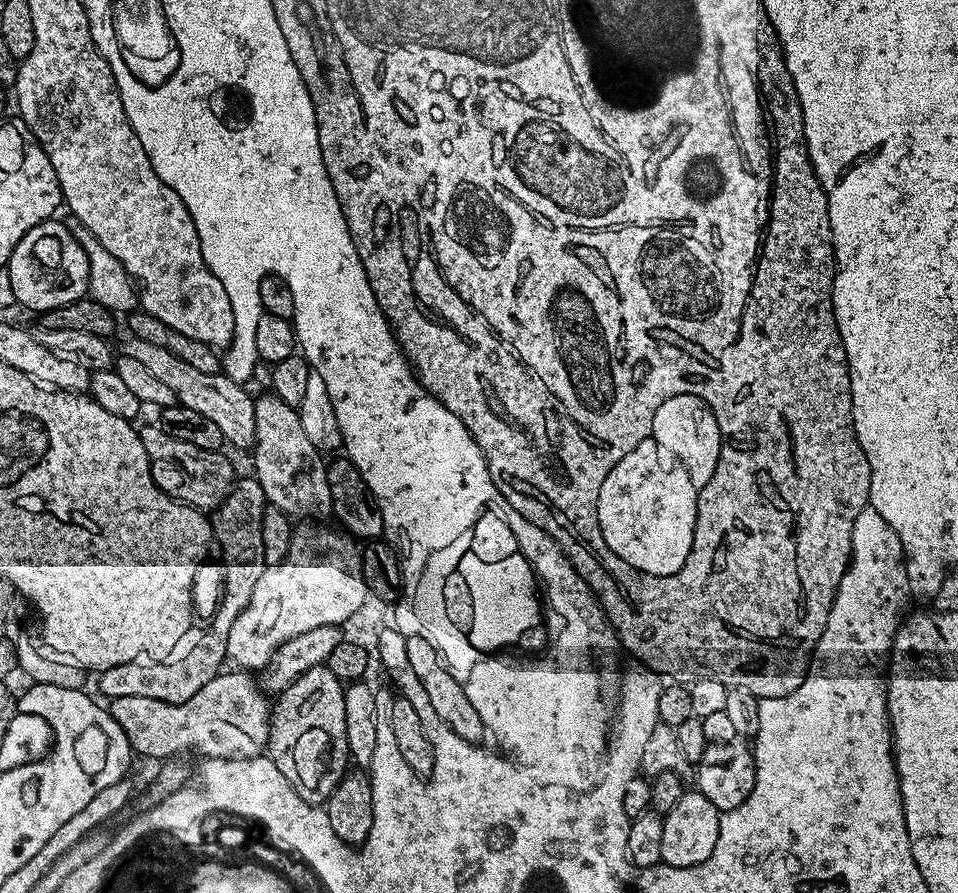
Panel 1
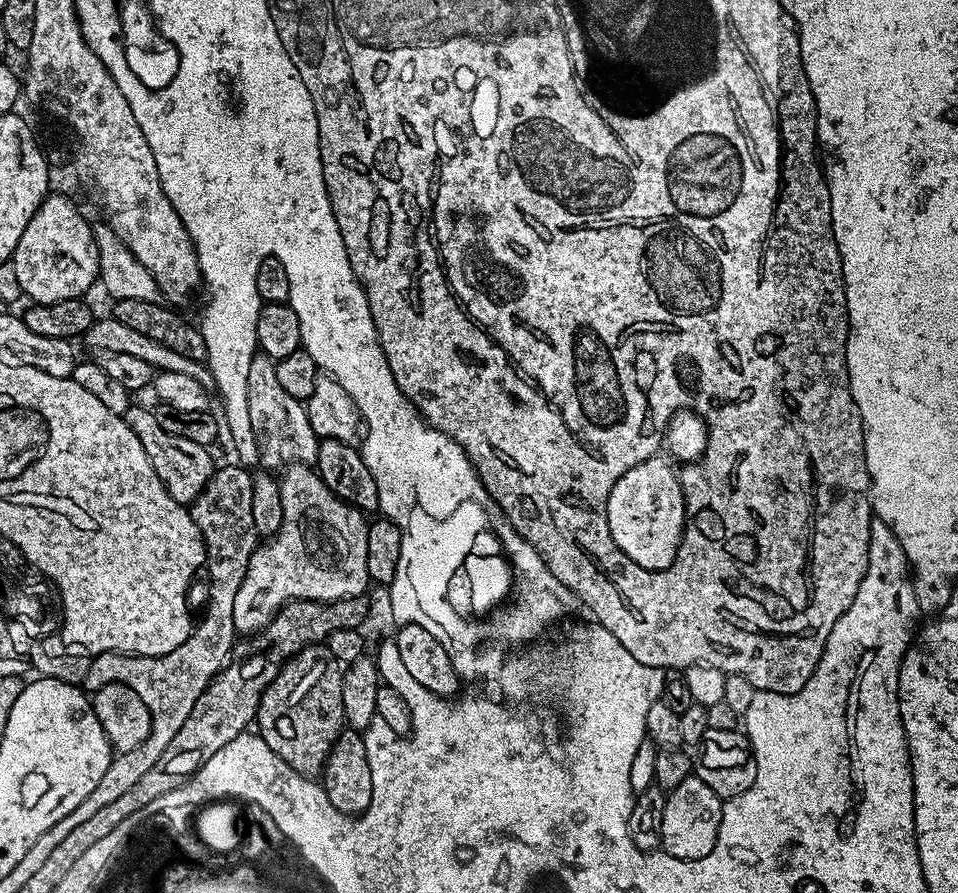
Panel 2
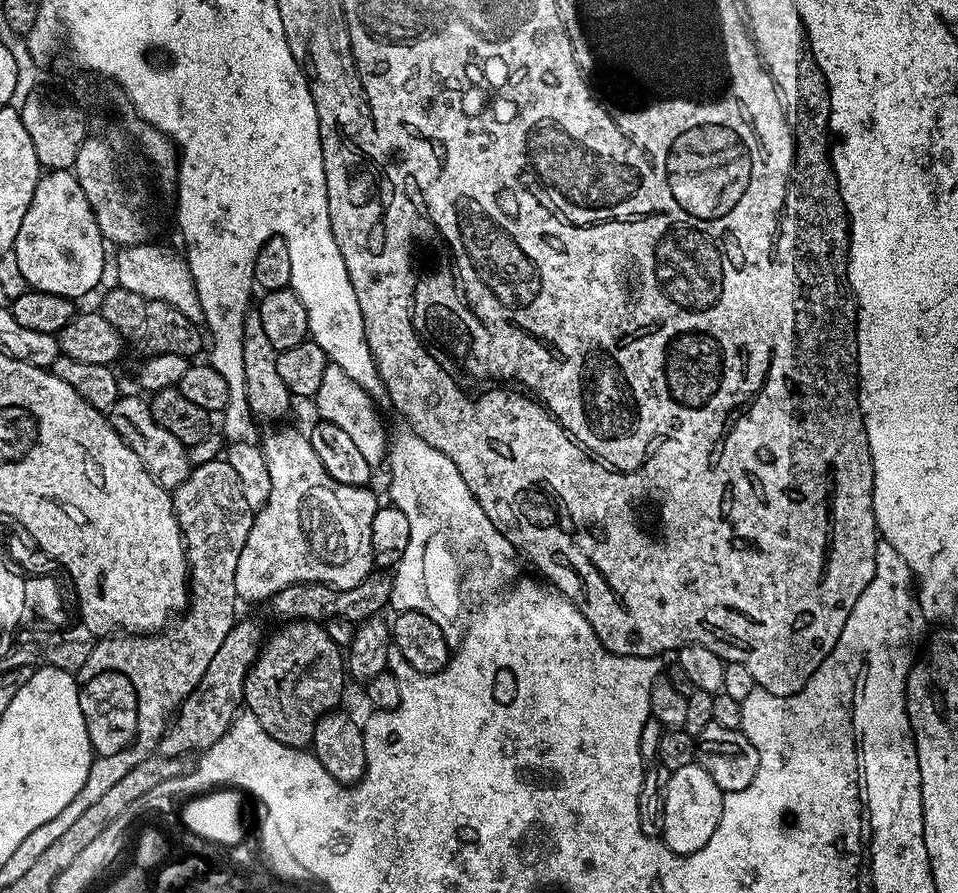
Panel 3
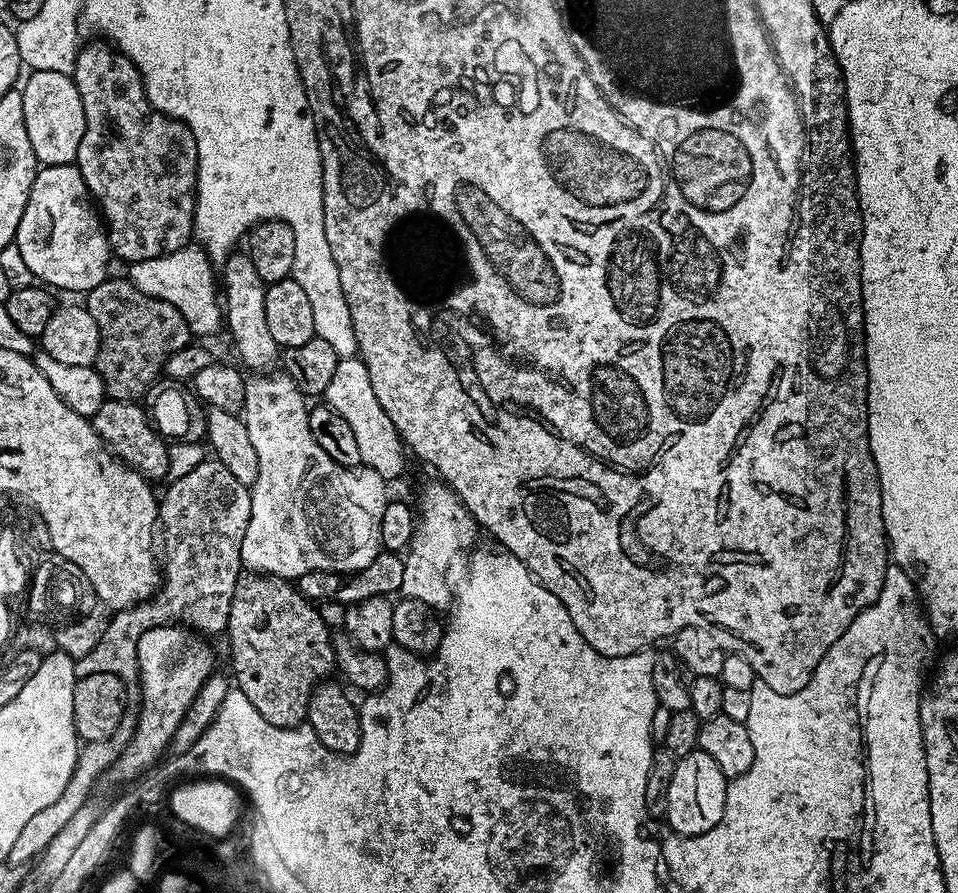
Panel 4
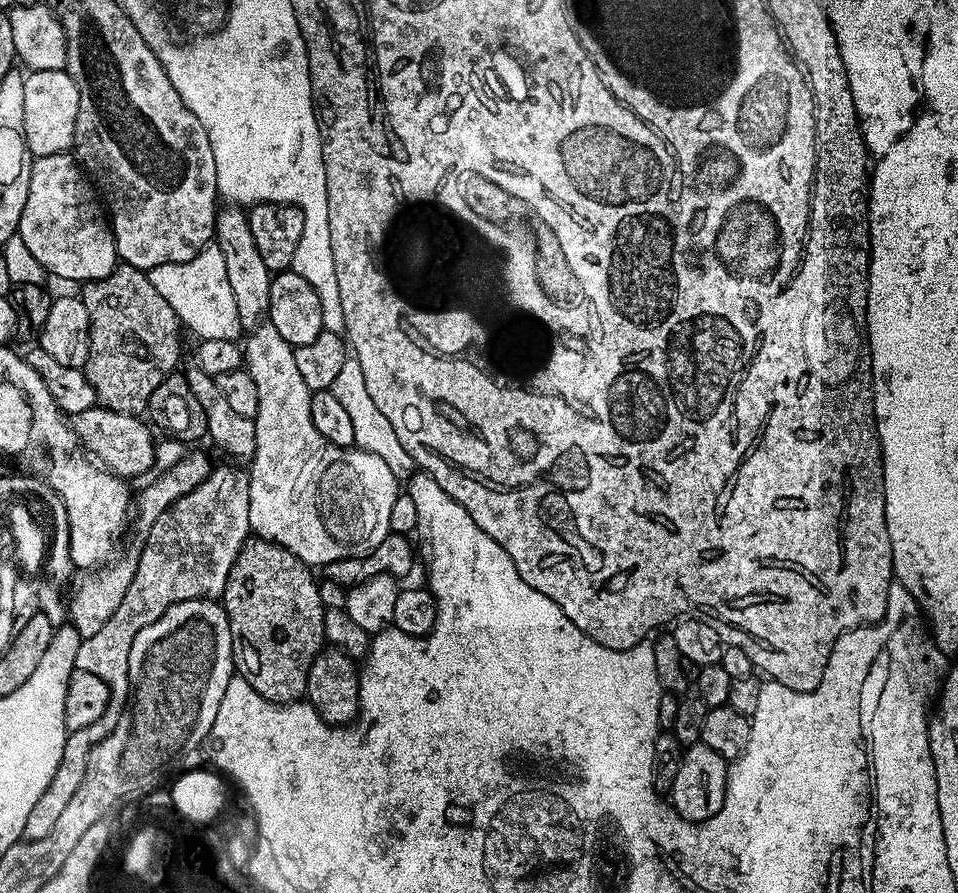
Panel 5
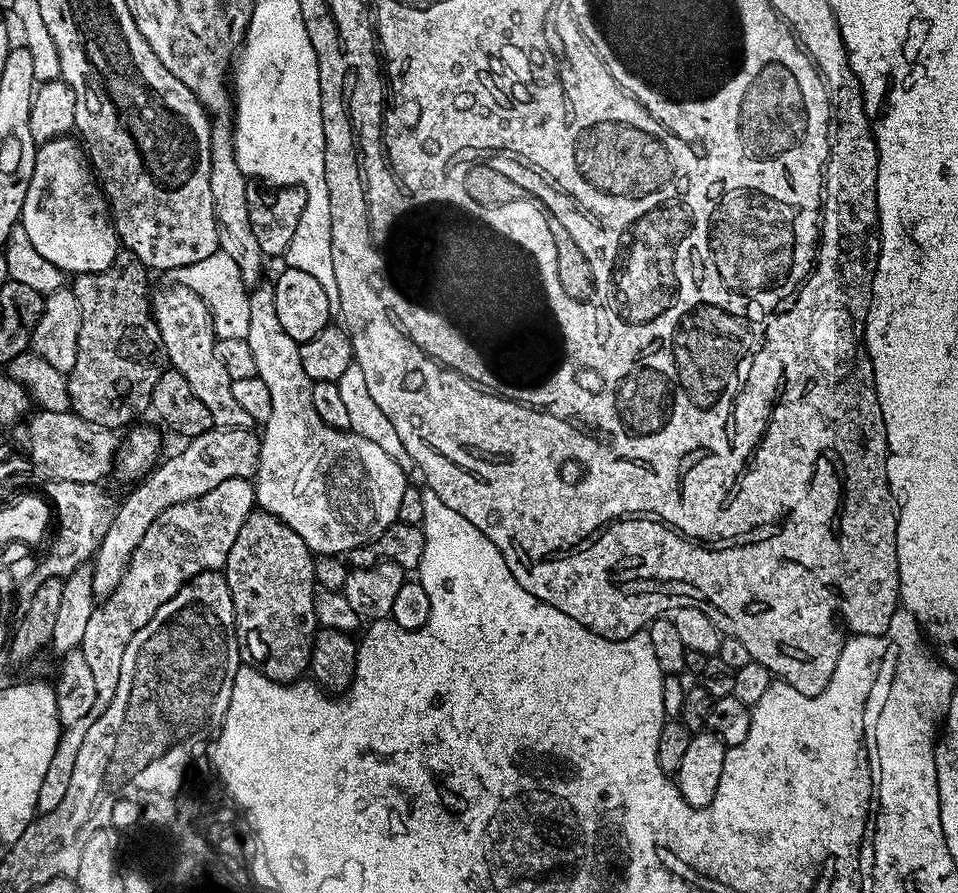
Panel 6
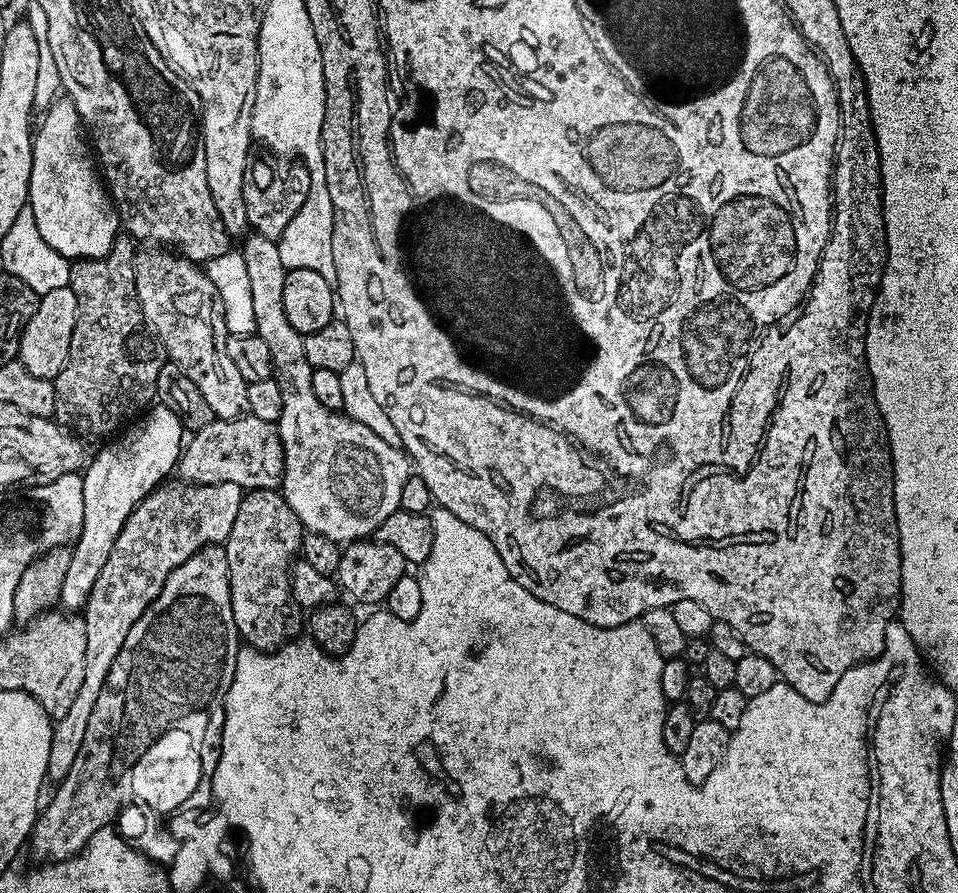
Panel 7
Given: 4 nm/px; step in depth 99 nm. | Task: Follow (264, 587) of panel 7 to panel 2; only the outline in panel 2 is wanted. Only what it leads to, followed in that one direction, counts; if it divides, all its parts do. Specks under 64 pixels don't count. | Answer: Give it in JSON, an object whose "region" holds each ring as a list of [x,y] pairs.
{"region":[[[317,642],[299,649],[297,656],[292,656],[280,668],[277,676],[273,675],[260,695],[260,705],[256,711],[255,727],[258,734],[298,774],[316,778],[323,773],[324,764],[328,761],[334,742],[345,731],[344,711],[342,710],[342,664],[323,643]]]}

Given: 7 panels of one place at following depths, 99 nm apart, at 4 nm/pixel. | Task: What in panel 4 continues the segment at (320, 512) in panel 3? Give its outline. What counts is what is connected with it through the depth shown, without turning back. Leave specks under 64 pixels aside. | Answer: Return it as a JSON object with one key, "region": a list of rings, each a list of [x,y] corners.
{"region":[[[282,370],[252,374],[245,379],[242,419],[258,454],[258,478],[250,485],[250,522],[246,538],[242,538],[240,562],[249,573],[280,576],[293,582],[299,581],[302,574],[310,574],[310,570],[351,574],[370,566],[382,550],[382,510],[386,510],[390,499],[389,485],[377,472],[363,466],[342,466],[314,442],[308,425],[310,408],[304,404],[306,398]]]}

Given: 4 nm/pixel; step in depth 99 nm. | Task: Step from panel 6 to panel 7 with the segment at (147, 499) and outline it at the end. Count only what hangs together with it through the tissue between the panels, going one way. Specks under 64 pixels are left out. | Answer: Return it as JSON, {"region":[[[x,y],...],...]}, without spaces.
{"region":[[[251,414],[240,416],[237,420],[213,419],[210,426],[201,428],[183,445],[178,476],[181,481],[190,484],[221,484],[234,482],[242,490],[253,488],[281,487],[284,479],[284,447],[276,424],[262,422],[262,418],[254,418]]]}

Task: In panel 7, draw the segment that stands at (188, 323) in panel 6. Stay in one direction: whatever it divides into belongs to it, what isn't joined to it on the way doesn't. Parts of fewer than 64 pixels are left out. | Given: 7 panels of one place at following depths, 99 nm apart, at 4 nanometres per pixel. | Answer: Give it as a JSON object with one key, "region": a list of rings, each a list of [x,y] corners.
{"region":[[[172,250],[148,251],[152,252],[141,251],[135,263],[136,289],[144,323],[162,345],[167,359],[178,365],[186,374],[186,378],[190,378],[190,382],[194,382],[194,386],[202,390],[202,398],[206,398],[213,417],[218,420],[237,420],[248,412],[246,390],[249,385],[242,378],[242,374],[238,374],[238,366],[230,362],[230,354],[226,350],[230,333],[224,321],[222,298],[214,282],[210,282],[207,271],[197,261],[187,260]]]}

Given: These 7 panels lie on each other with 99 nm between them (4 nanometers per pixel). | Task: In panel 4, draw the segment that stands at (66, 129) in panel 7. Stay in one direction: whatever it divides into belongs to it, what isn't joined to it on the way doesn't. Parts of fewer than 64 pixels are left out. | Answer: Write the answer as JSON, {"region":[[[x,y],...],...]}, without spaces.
{"region":[[[75,163],[68,165],[46,165],[37,171],[34,182],[30,186],[30,198],[26,202],[26,210],[22,210],[22,222],[18,222],[18,230],[16,231],[14,243],[16,251],[22,254],[22,262],[24,263],[24,266],[30,269],[33,277],[35,277],[41,285],[47,286],[49,289],[57,290],[56,288],[65,288],[68,292],[87,294],[91,288],[98,286],[103,280],[109,279],[110,272],[108,272],[108,256],[110,260],[110,245],[108,242],[108,233],[105,225],[102,223],[101,217],[98,215],[97,209],[94,207],[93,197],[88,191],[88,187],[82,178],[80,169],[76,167]]]}

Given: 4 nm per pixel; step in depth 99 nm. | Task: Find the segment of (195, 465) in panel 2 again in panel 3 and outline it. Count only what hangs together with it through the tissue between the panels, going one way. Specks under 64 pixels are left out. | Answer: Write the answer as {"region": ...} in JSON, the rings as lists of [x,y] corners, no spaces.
{"region":[[[121,395],[120,399],[114,402],[114,406],[108,409],[108,421],[112,423],[113,430],[124,439],[126,446],[130,446],[134,454],[138,454],[142,466],[146,466],[149,474],[162,487],[175,490],[182,486],[182,482],[186,482],[189,472],[194,467],[194,460],[188,457],[189,449],[185,444],[178,442],[178,438],[174,438],[170,430],[162,430],[162,426],[154,422],[151,403],[143,395],[140,396]]]}

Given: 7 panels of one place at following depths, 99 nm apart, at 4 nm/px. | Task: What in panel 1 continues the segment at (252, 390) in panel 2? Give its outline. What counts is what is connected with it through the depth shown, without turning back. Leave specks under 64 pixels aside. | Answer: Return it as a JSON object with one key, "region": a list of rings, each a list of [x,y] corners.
{"region":[[[265,394],[265,396],[257,395],[255,397],[256,405],[254,406],[254,432],[256,434],[256,443],[252,445],[250,449],[250,455],[252,455],[252,468],[254,471],[254,478],[262,486],[264,491],[264,499],[271,507],[276,508],[279,512],[285,512],[289,518],[297,518],[296,516],[304,516],[300,518],[320,518],[325,514],[331,513],[332,511],[332,499],[330,498],[330,482],[328,481],[328,469],[326,467],[325,457],[319,450],[314,446],[314,442],[310,442],[310,437],[306,435],[306,429],[302,427],[302,418],[300,417],[299,411],[290,406],[286,406],[286,402],[282,402],[282,398],[273,396],[271,394]]]}

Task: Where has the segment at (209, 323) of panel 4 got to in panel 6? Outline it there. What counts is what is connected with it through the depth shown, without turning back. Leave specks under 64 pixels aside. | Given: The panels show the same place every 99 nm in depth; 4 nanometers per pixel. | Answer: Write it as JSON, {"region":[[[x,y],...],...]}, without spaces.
{"region":[[[217,250],[214,254],[210,254],[210,258],[202,258],[202,262],[190,262],[190,266],[173,268],[170,276],[171,279],[176,279],[173,281],[179,287],[189,288],[194,295],[204,300],[204,304],[212,315],[212,325],[216,331],[217,340],[221,340],[222,338],[248,339],[248,331],[250,330],[249,289],[242,282],[242,274],[238,274],[238,266],[234,263],[234,258],[230,258],[230,254]]]}

